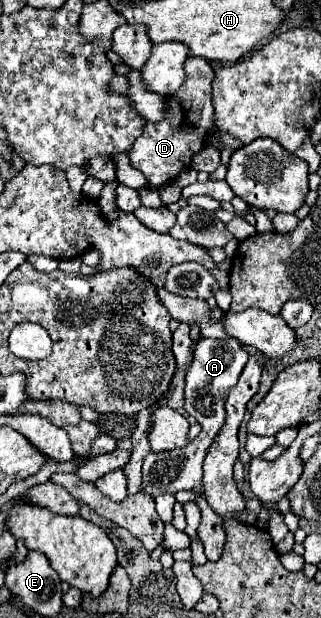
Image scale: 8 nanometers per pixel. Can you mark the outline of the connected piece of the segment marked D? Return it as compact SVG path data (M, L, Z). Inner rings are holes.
M190 57L186 63L186 81L184 85L172 93L168 99L168 115L162 123L146 123L144 135L136 139L132 151L128 153L132 165L140 169L152 187L162 187L168 181L174 181L182 169L186 169L192 157L206 145L206 137L210 129L216 129L212 123L214 107L212 107L212 67L202 57Z

